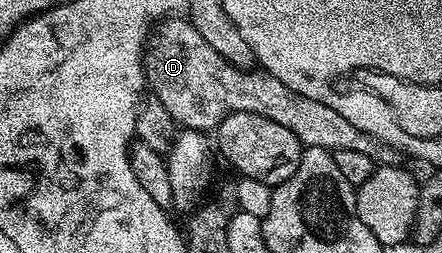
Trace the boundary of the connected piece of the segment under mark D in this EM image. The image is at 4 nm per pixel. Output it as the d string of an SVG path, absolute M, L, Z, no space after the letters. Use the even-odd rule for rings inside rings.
M171 17L163 25L159 36L157 31L146 52L145 74L150 94L161 101L165 109L169 109L173 121L180 128L211 133L226 115L235 111L252 111L261 117L269 117L269 121L277 121L277 125L285 125L285 129L289 129L289 133L293 133L304 148L316 147L332 153L353 149L383 165L396 162L394 147L380 143L369 133L357 129L357 125L353 125L353 121L345 121L337 109L329 109L329 105L321 105L321 101L313 101L313 97L305 97L305 93L289 89L277 81L277 77L262 69L243 70L227 63L225 57L221 57L201 37L189 18Z

